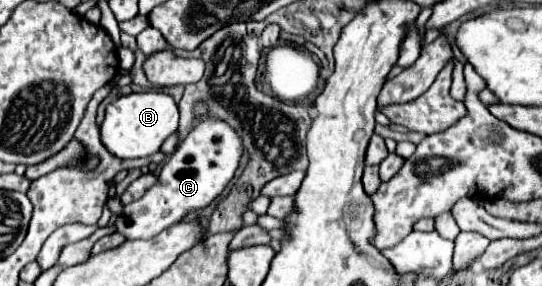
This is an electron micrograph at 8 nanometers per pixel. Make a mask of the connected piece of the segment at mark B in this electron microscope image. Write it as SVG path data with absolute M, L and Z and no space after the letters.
M143 91L121 95L105 109L105 119L101 125L101 141L103 145L121 159L137 159L149 157L159 151L161 143L173 135L179 127L179 111L177 103L171 95L163 91Z

